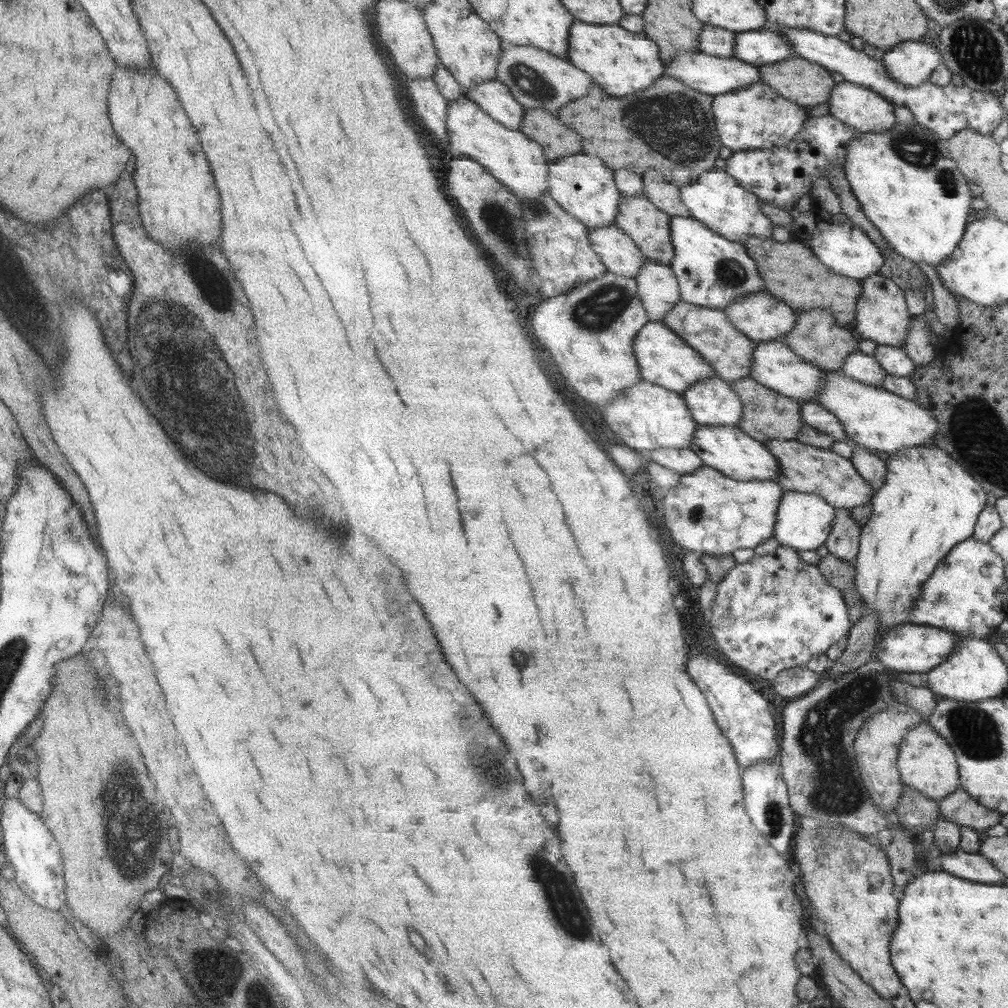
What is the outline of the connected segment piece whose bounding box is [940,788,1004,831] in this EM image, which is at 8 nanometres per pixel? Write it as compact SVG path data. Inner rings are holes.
M963 788L940 801L940 814L958 825L970 826L977 831L1001 824L1004 815L979 804L979 801Z

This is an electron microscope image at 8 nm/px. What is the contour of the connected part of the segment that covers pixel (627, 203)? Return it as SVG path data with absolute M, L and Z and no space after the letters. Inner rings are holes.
M639 194L622 197L615 224L636 241L638 248L642 250L647 260L653 260L670 267L672 260L675 258L675 246L671 234L671 219L672 216L657 208L645 194Z

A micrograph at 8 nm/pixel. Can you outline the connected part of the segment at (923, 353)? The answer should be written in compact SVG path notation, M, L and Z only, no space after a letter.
M913 315L902 348L919 367L927 368L935 360L936 349L931 335L928 324L919 315Z

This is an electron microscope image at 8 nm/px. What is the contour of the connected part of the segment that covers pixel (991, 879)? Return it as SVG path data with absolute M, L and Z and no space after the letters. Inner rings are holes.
M957 847L951 854L940 852L942 870L965 880L989 884L1003 885L1006 877L991 860L981 854L971 854Z

